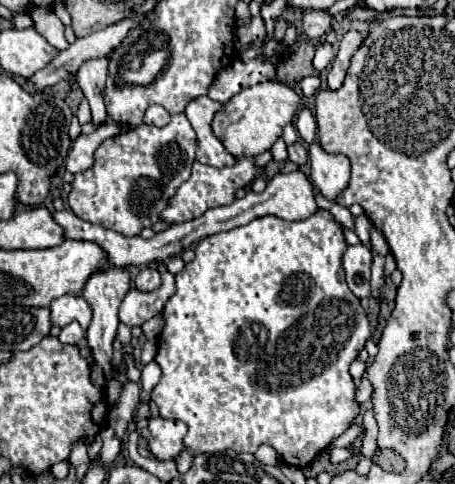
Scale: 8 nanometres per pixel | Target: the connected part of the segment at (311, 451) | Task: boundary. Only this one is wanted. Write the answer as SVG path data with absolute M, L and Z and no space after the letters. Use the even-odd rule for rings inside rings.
M319 208L315 216L309 216L307 220L297 220L297 222L279 220L279 216L261 216L245 226L219 232L219 234L211 234L195 246L195 260L187 262L185 268L175 276L177 290L165 302L165 308L163 308L165 326L161 330L161 338L159 338L161 342L159 342L159 350L155 358L163 370L163 376L151 392L151 400L159 406L159 412L163 418L181 420L187 424L189 430L185 434L183 444L187 450L191 450L191 454L225 452L229 448L235 452L255 452L261 444L269 444L277 450L277 454L281 456L285 464L305 468L317 458L319 452L323 452L333 442L333 438L341 436L351 426L353 418L359 414L359 406L355 402L355 384L353 384L353 378L349 376L349 364L357 358L359 350L365 346L371 334L371 328L367 322L367 314L361 308L361 302L347 288L343 266L341 266L341 256L345 250L347 250L347 242L343 236L343 226L333 218L329 210L323 210L323 208ZM321 326L331 328L331 334L321 338L319 336ZM301 368L309 370L307 372L309 378L301 376Z

